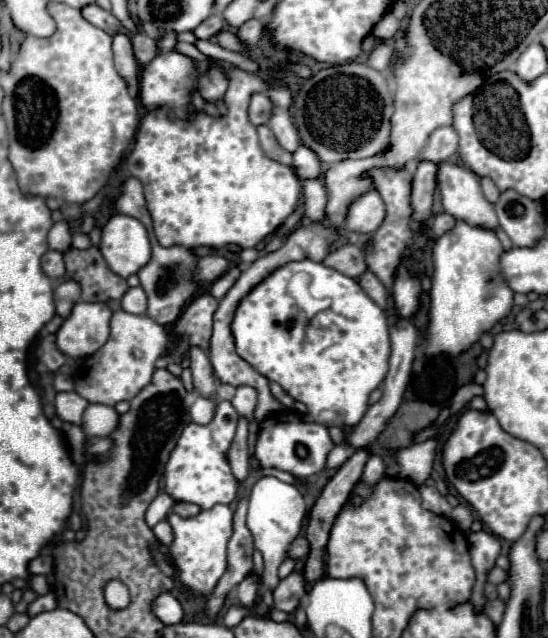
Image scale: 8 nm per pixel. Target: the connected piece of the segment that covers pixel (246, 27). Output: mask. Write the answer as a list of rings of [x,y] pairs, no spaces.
[[[249,20],[239,28],[239,38],[243,40],[245,46],[255,46],[255,42],[259,40],[263,30],[265,30],[263,20]]]

